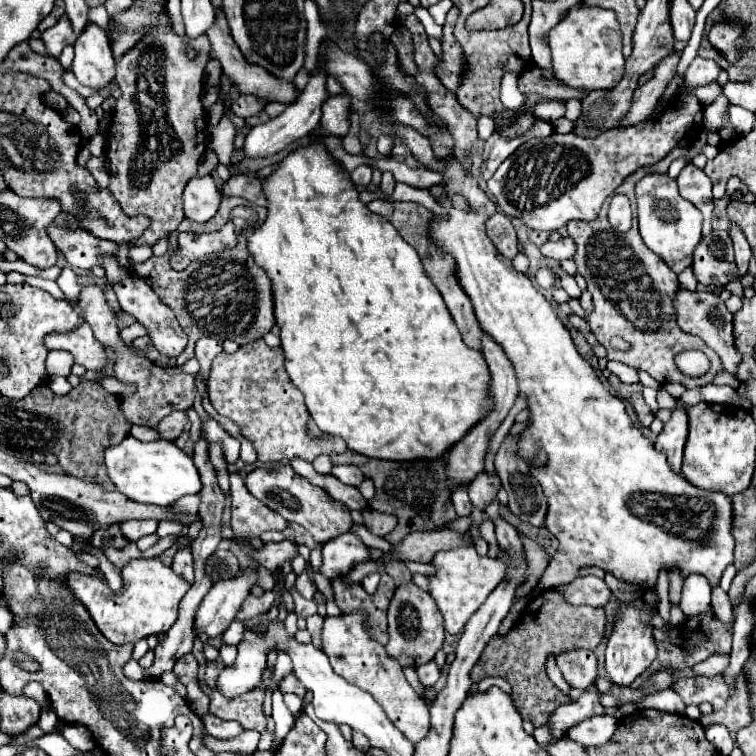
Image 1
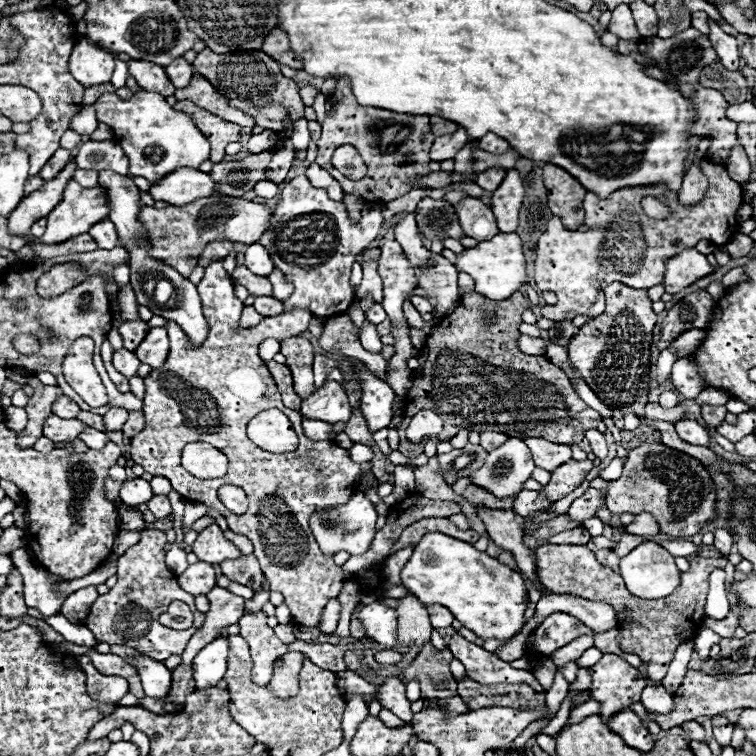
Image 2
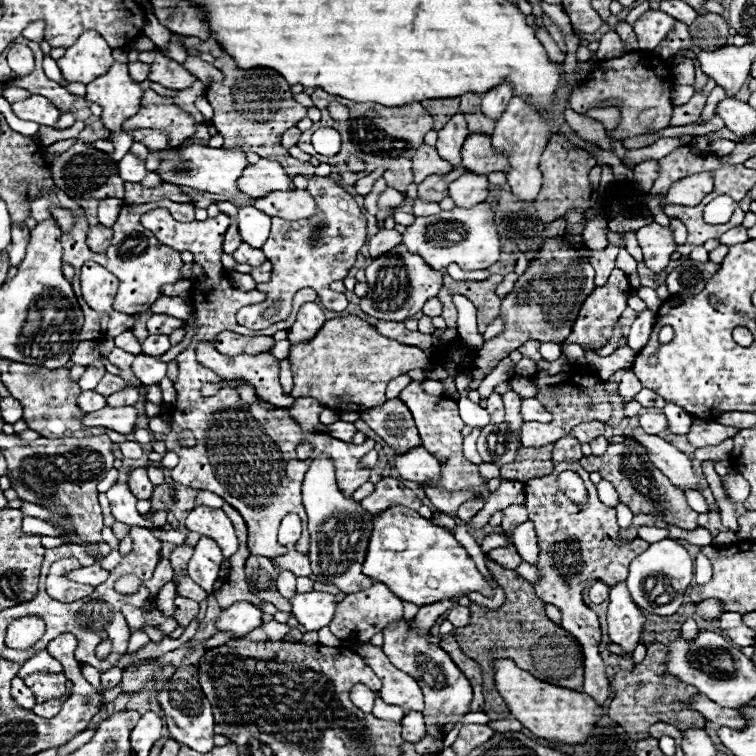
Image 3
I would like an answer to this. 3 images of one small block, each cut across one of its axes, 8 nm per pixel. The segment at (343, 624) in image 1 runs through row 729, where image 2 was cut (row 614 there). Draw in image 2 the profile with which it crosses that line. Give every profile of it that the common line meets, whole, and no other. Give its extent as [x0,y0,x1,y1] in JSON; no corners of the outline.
[394,594,430,646]

